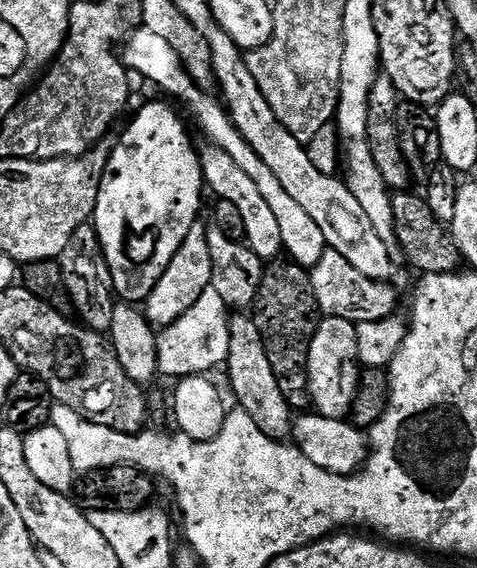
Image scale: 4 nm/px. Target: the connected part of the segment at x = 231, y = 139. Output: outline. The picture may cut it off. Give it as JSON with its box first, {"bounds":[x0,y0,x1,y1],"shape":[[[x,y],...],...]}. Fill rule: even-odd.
{"bounds":[122,27,328,271],"shape":[[[143,27],[137,28],[129,33],[123,42],[122,60],[124,68],[135,76],[137,73],[138,76],[153,81],[162,92],[169,93],[170,96],[177,97],[182,104],[188,105],[189,111],[196,116],[201,131],[208,136],[207,140],[211,144],[217,145],[222,151],[226,151],[226,155],[230,155],[230,159],[234,159],[234,163],[238,163],[238,167],[242,167],[242,171],[246,171],[246,175],[250,175],[250,179],[254,179],[258,192],[265,197],[266,204],[272,208],[273,214],[278,218],[284,253],[297,265],[301,265],[309,271],[319,263],[328,244],[322,235],[322,230],[318,228],[318,223],[314,223],[314,219],[310,219],[310,215],[306,215],[305,209],[291,195],[286,195],[286,190],[282,187],[282,183],[278,183],[274,171],[270,171],[270,167],[266,167],[266,163],[262,163],[262,159],[258,159],[254,147],[250,147],[250,143],[246,143],[246,139],[242,139],[242,135],[228,117],[225,106],[215,96],[213,96],[214,98],[207,97],[204,94],[207,92],[190,79],[188,72],[184,70],[184,65],[180,62],[180,56],[170,47],[170,43],[166,43],[161,37],[154,35],[154,31]]]}

